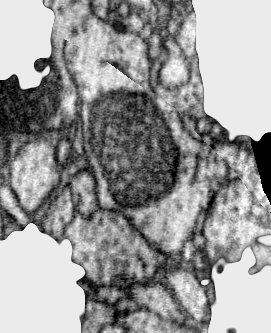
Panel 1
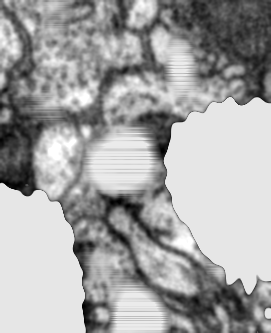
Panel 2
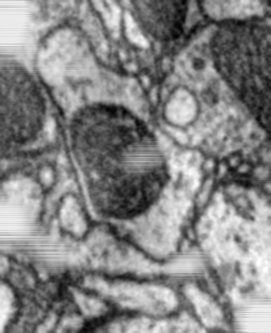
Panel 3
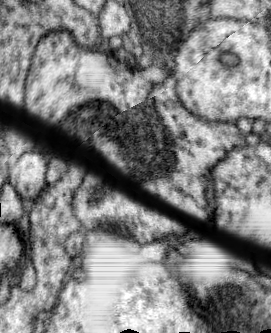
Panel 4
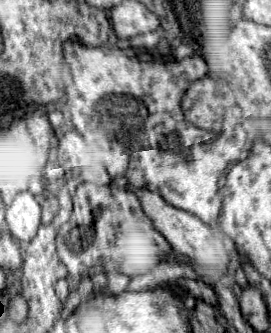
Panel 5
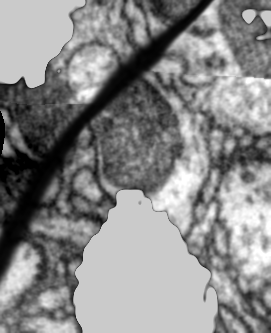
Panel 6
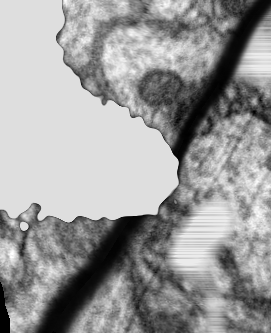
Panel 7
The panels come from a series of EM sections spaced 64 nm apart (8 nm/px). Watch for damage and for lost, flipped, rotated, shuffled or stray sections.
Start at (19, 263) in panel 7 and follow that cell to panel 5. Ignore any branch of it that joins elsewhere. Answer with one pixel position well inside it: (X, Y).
(7, 254)

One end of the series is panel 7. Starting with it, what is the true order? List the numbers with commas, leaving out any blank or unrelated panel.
7, 2, 5, 4, 1, 3, 6

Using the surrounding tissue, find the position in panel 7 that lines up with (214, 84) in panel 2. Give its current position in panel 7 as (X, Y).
(213, 41)

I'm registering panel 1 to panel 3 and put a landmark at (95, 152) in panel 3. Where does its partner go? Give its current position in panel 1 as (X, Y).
(111, 140)

